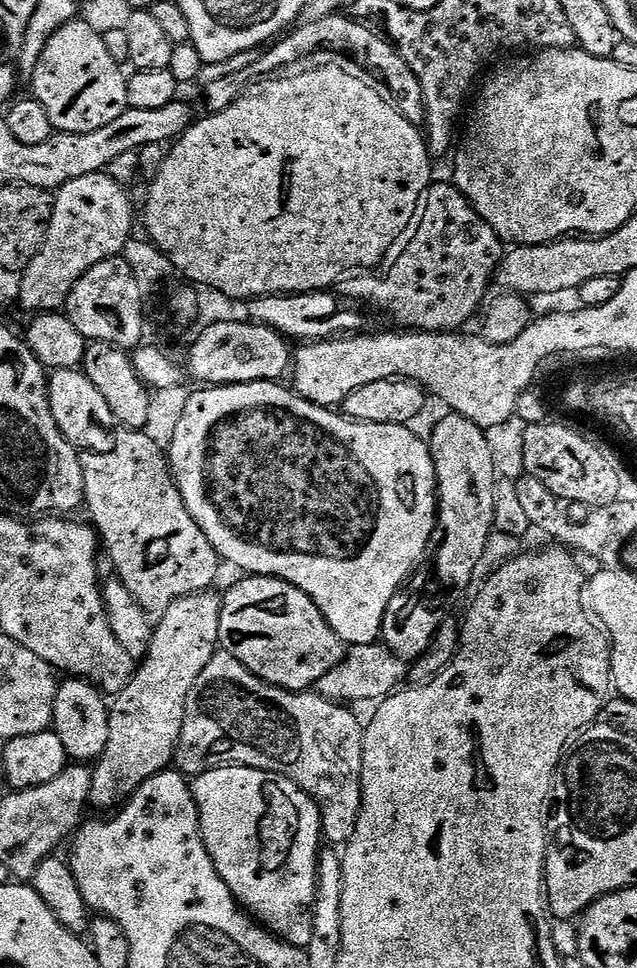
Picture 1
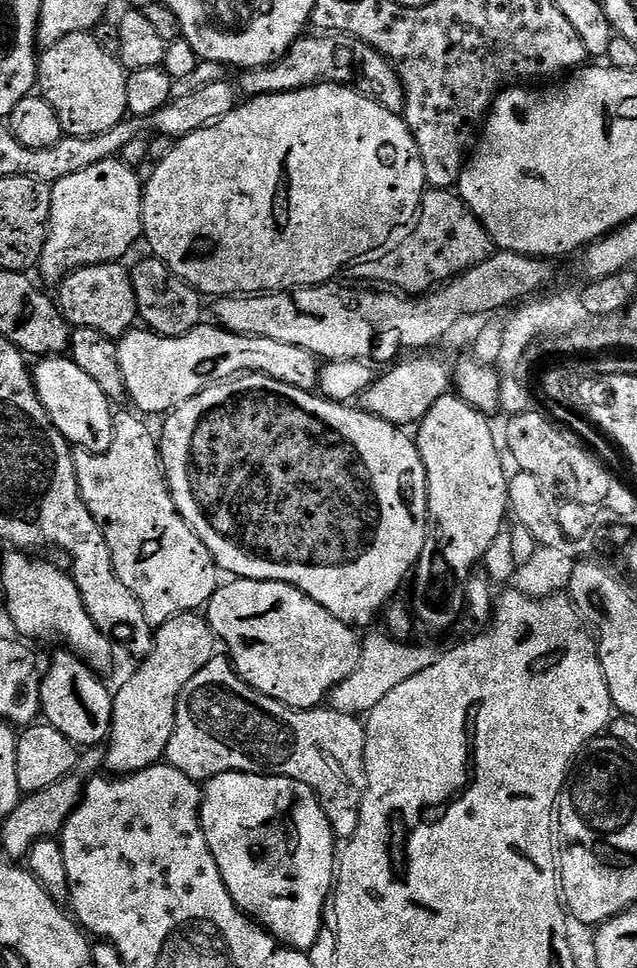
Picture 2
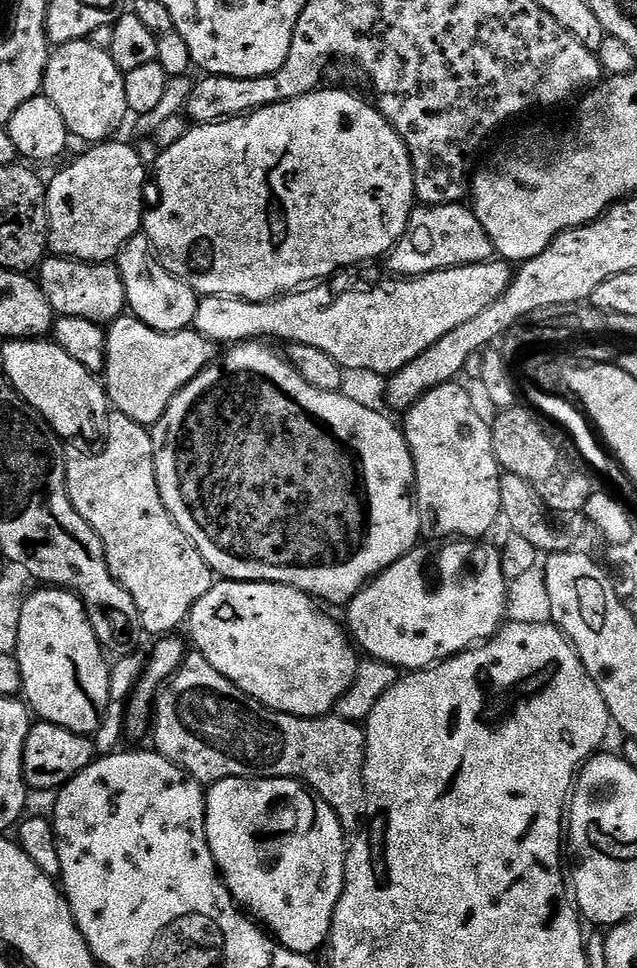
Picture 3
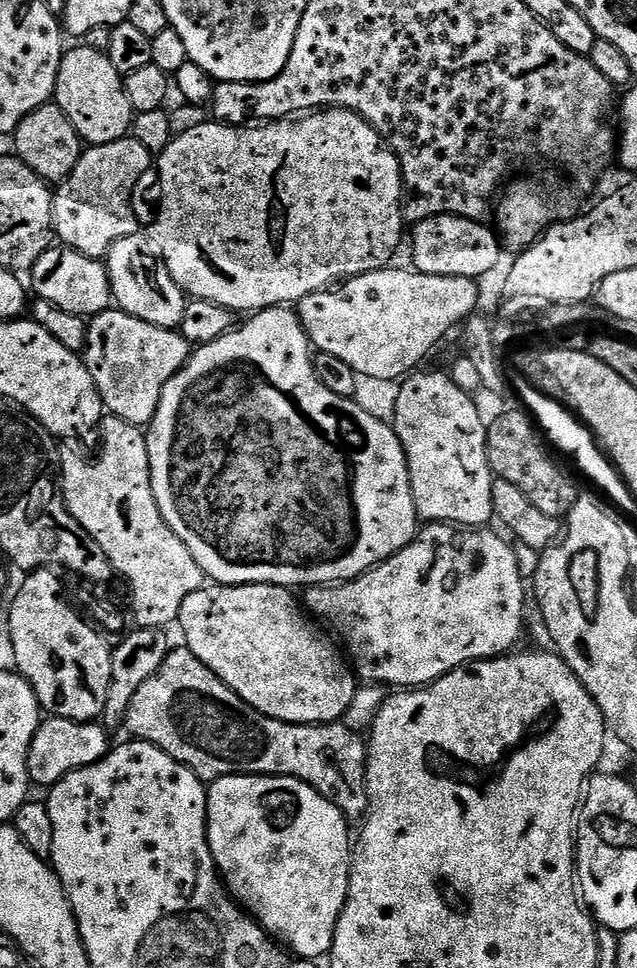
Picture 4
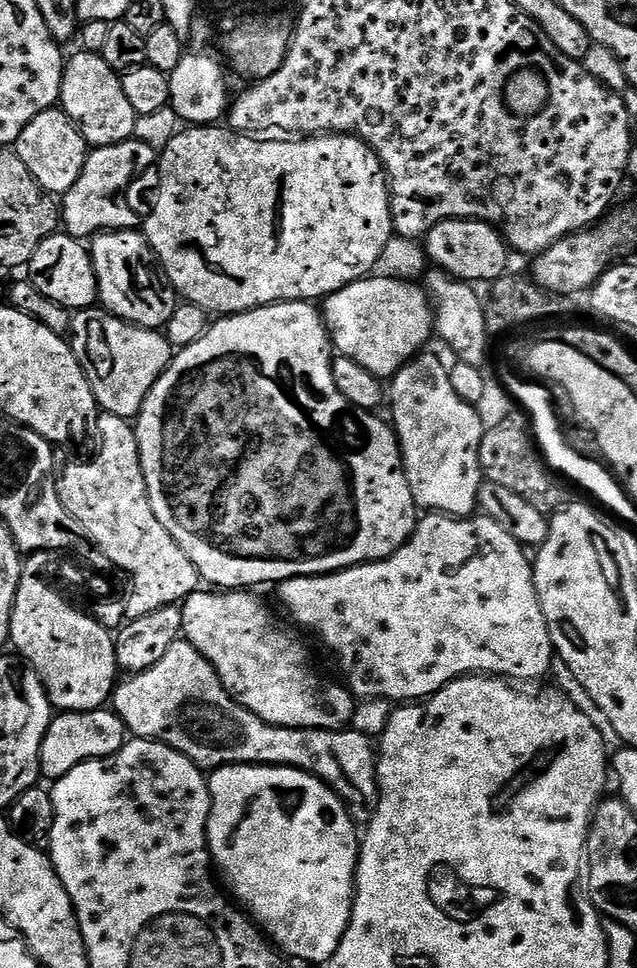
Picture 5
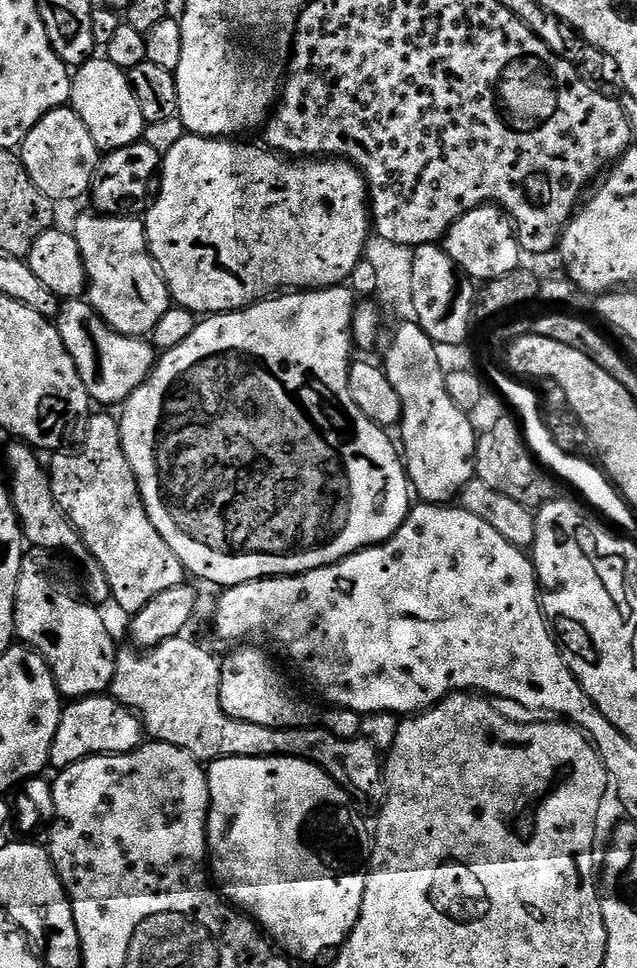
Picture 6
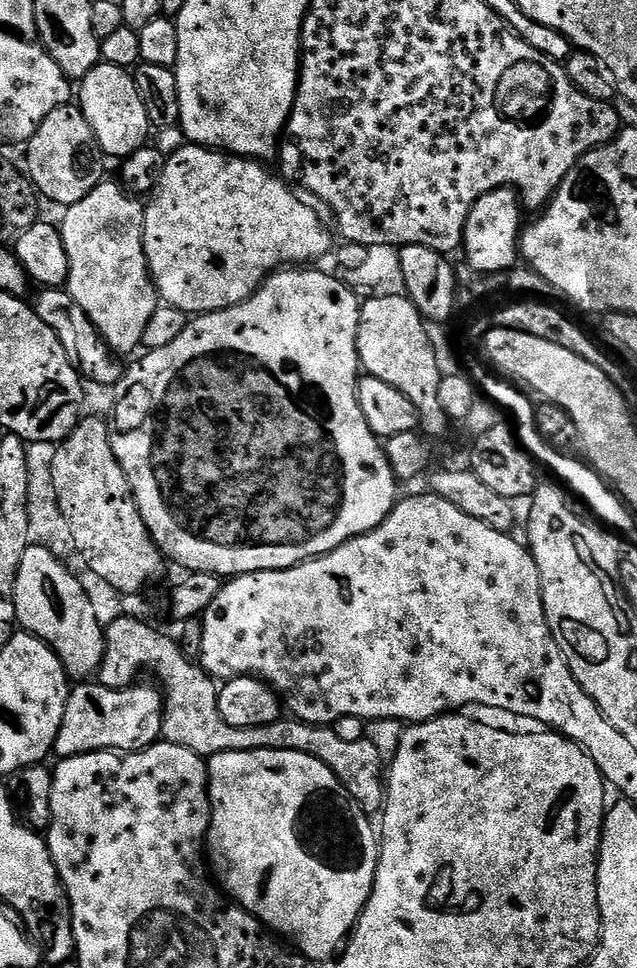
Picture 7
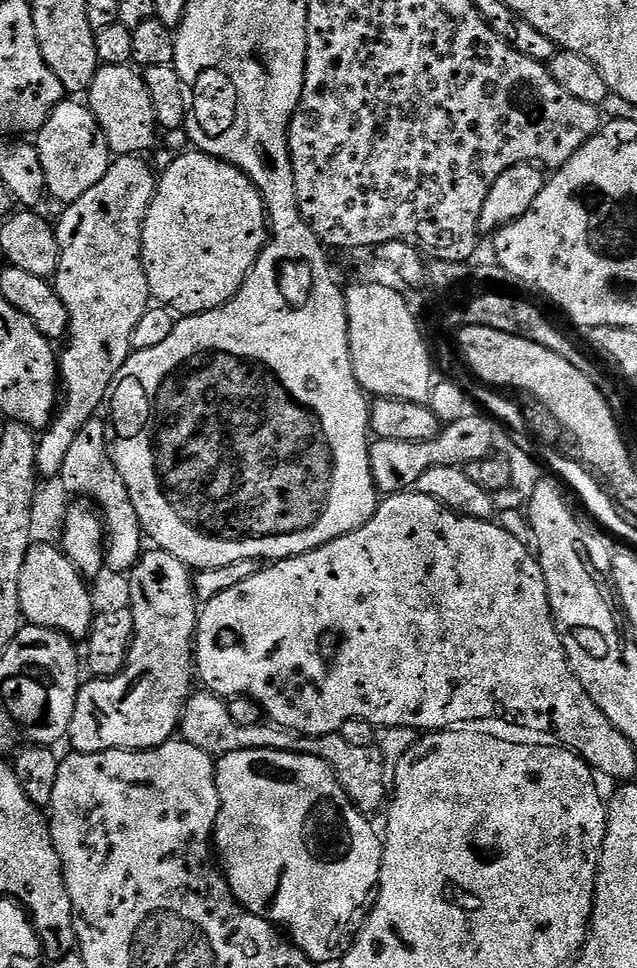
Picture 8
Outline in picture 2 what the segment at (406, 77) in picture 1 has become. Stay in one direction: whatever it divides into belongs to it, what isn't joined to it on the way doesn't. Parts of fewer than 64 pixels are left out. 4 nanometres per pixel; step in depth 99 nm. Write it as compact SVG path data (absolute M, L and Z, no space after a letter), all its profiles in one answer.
M322 32L301 35L290 46L286 55L265 68L246 68L239 73L238 92L241 97L266 96L279 92L293 92L309 88L315 84L355 85L360 76L359 91L374 102L386 106L396 116L403 116L406 106L406 90L394 70L394 66L378 50L374 50L357 36L347 36L345 32Z

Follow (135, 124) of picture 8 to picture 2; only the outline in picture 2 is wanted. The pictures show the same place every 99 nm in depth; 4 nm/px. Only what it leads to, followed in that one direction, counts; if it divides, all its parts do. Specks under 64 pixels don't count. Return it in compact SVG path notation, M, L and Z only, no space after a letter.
M92 32L70 34L58 42L58 46L43 49L38 60L38 92L58 114L65 136L97 136L114 126L118 126L129 115L126 106L126 82L128 72L122 67L119 59L102 50L95 41Z

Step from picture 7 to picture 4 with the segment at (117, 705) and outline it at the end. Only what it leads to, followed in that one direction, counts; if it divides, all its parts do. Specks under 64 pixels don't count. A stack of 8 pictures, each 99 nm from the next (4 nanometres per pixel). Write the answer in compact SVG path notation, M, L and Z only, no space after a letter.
M48 716L41 719L38 730L30 742L30 754L28 755L29 781L33 785L45 784L45 786L51 786L74 770L98 763L110 751L107 735L109 736L109 733L103 723L100 722L81 722L58 718L57 716Z

